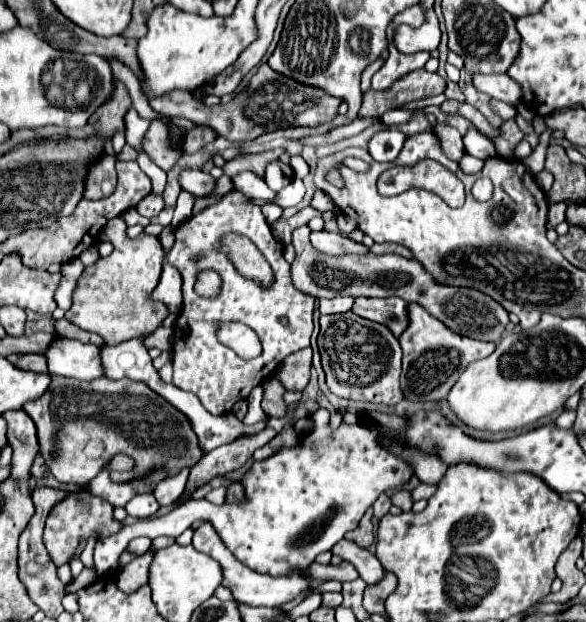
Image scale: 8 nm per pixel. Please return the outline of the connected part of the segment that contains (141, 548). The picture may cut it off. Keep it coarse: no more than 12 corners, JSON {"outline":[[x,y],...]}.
{"outline":[[136,537],[128,551],[144,555],[152,545],[148,537]]}

